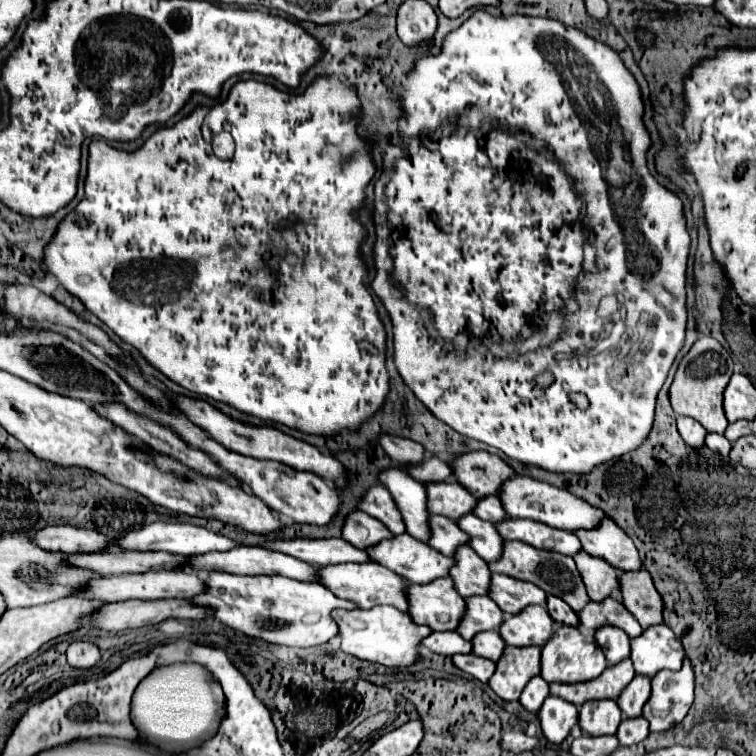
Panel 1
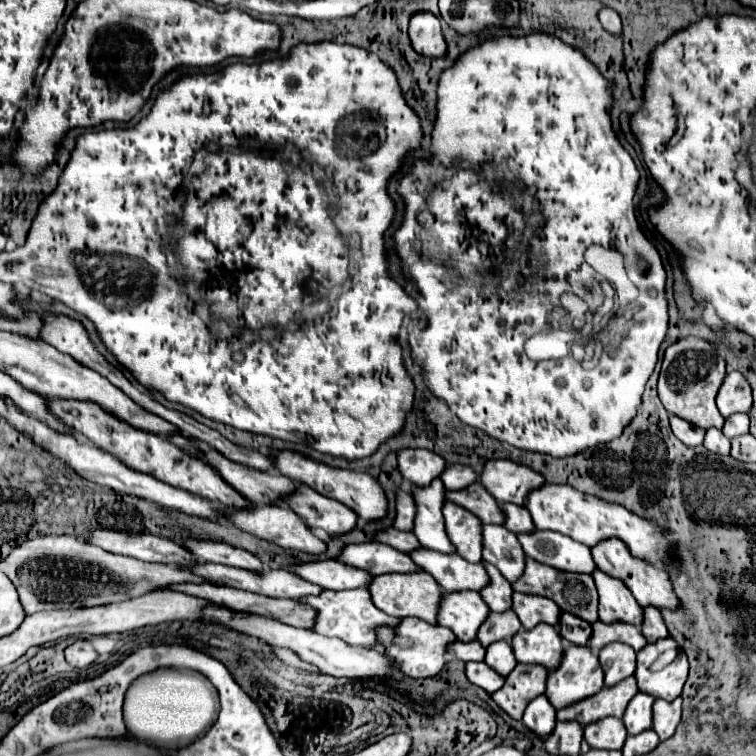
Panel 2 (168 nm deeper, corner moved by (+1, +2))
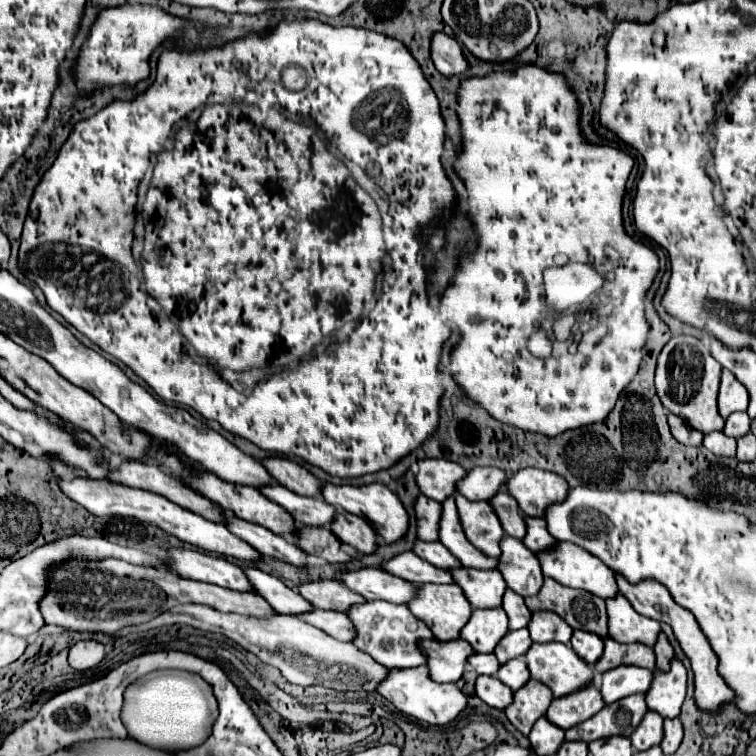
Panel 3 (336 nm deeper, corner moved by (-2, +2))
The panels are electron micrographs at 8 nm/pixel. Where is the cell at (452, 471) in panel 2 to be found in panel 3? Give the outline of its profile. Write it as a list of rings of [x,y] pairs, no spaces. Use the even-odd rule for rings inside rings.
[[[473,468],[459,484],[457,492],[469,500],[491,500],[507,482],[507,476],[499,468]]]

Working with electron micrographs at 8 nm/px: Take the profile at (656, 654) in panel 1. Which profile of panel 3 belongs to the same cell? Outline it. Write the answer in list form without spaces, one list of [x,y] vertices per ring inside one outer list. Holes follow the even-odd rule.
[[[673,658],[669,672],[655,670],[651,690],[647,692],[649,710],[657,712],[661,718],[677,718],[685,698],[685,682],[687,672],[677,658]]]

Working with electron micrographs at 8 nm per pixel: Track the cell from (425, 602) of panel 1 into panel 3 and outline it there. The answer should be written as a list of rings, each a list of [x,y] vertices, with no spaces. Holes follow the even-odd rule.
[[[503,608],[493,610],[473,610],[471,620],[461,630],[461,638],[467,640],[479,654],[491,654],[509,632],[507,614]]]

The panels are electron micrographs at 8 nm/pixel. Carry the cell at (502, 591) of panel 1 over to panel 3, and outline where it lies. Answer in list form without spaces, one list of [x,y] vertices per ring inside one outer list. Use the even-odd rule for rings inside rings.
[[[533,612],[533,618],[529,622],[529,632],[533,642],[539,642],[539,644],[545,644],[545,642],[569,644],[573,634],[571,626],[551,612]]]

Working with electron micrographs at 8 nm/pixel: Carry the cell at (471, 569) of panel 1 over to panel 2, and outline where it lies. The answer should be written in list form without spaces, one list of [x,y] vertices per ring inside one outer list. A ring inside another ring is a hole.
[[[482,560],[482,564],[486,566],[486,574],[490,574],[490,586],[486,586],[486,590],[480,590],[482,600],[494,612],[508,610],[512,604],[512,584],[502,574],[498,574],[496,566],[490,566],[484,560]]]

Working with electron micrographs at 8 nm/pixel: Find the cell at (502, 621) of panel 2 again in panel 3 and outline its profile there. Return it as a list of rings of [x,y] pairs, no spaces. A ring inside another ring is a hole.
[[[523,628],[523,630],[513,630],[513,632],[507,632],[507,636],[497,644],[495,648],[495,656],[501,664],[513,660],[513,658],[521,658],[523,654],[527,654],[529,646],[533,644],[533,640],[529,638],[529,630]]]

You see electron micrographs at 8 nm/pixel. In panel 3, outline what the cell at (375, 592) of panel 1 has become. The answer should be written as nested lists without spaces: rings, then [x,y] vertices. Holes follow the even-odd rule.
[[[425,584],[407,606],[443,642],[457,640],[473,614],[473,606],[457,584]]]

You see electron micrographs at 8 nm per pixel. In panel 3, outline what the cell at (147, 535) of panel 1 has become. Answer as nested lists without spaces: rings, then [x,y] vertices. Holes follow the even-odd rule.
[[[247,568],[245,570],[249,582],[253,584],[253,588],[279,612],[285,616],[297,616],[297,614],[305,614],[307,610],[311,610],[313,606],[309,602],[305,602],[305,598],[301,598],[301,594],[297,594],[295,590],[287,588],[279,578],[261,572],[257,568]]]

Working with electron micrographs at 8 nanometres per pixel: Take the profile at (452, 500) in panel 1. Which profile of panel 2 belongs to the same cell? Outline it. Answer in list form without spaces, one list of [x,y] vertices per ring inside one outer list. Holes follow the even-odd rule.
[[[474,482],[474,486],[468,486],[466,490],[446,490],[446,500],[458,502],[484,524],[502,524],[504,520],[500,504],[488,494],[488,490],[480,482]]]

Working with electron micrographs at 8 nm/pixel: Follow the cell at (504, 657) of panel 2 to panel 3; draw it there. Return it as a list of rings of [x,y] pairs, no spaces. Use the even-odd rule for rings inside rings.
[[[515,658],[513,662],[507,662],[499,668],[497,678],[507,684],[511,690],[519,690],[521,686],[525,686],[525,682],[529,682],[531,674],[527,670],[527,664],[523,662],[523,658]]]

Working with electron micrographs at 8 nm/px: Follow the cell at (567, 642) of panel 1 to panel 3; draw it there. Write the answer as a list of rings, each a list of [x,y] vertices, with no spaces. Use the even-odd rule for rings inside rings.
[[[587,686],[585,690],[569,694],[567,698],[555,698],[547,710],[547,720],[557,728],[567,730],[589,720],[603,706],[605,702],[599,690],[595,686]]]

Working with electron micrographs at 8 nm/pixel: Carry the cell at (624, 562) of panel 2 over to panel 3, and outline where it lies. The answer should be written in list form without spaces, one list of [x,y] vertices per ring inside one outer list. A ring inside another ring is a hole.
[[[617,574],[615,578],[617,578],[617,584],[619,584],[619,592],[629,600],[629,604],[641,616],[647,616],[647,618],[657,620],[657,622],[665,622],[665,624],[669,624],[673,628],[673,634],[675,634],[681,650],[689,658],[691,670],[695,674],[695,704],[697,704],[697,708],[709,710],[711,714],[719,714],[723,710],[723,706],[733,700],[735,694],[733,694],[733,690],[727,688],[725,680],[719,676],[719,672],[717,672],[717,656],[711,650],[709,642],[705,640],[705,634],[699,630],[697,620],[693,620],[693,614],[689,610],[681,608],[679,604],[675,604],[671,594],[665,590],[665,586],[661,586],[655,580],[647,580],[647,582],[639,582],[635,586],[629,586],[629,582],[621,574]]]

